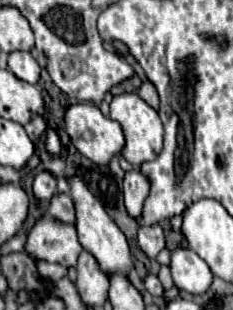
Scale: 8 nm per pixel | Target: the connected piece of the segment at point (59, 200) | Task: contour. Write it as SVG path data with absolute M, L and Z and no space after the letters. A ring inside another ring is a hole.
M55 194L49 200L49 216L57 222L63 224L73 224L75 222L75 208L73 208L73 200L69 194Z

